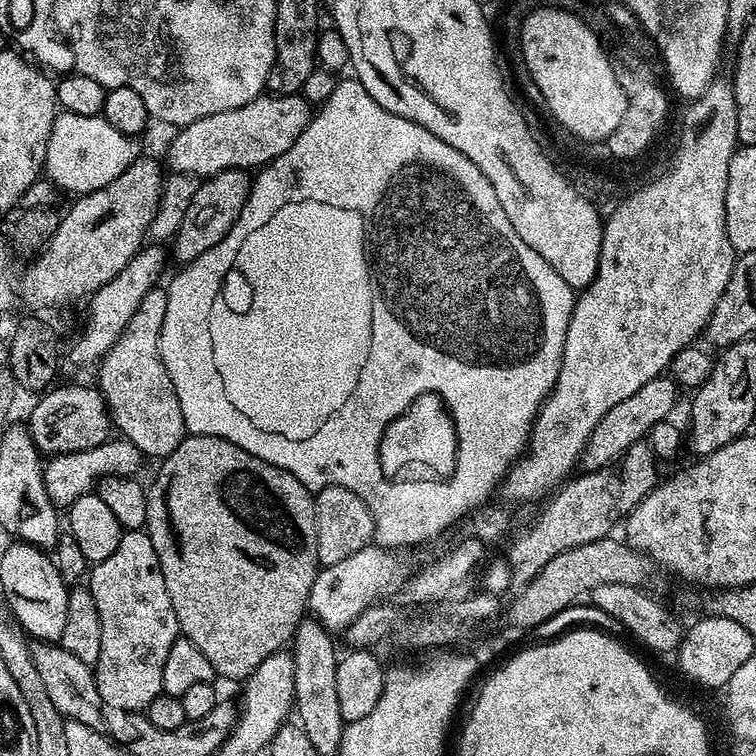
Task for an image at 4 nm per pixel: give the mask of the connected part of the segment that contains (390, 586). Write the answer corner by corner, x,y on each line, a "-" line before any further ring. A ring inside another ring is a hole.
369,546
358,550
358,554
350,554
350,558
342,558
342,562
321,567
310,590
308,612
318,618
329,632
343,633
355,622
358,614
373,607
381,598
388,598
396,587
396,591
401,587
410,569
400,556
403,555
399,551
390,548

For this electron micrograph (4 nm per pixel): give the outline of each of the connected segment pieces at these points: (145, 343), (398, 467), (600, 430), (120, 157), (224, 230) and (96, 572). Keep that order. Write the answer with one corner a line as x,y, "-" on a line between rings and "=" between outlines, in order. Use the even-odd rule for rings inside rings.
163,287
152,288
142,298
142,306
134,310
134,318
122,330
118,342
99,361
100,394
108,406
115,431
123,439
138,446
145,457
169,456
185,438
182,406
178,406
178,394
174,394
174,382
166,374
166,366
160,353
162,322
166,319
167,291
=
424,388
424,392
407,401
404,412
390,422
380,442
380,476
384,476
388,488
392,488
392,484
420,484
420,496
424,496
424,484
452,484
456,472
460,472
460,424
456,424
456,412
452,412
452,404
448,404
444,392
=
661,374
655,380
646,382
642,390
630,394
630,398
622,398
622,402
611,408
602,418
602,422
598,422
594,434
590,434
579,463
584,464
583,467
590,472
599,472
602,468
615,465
630,445
647,437
656,423
667,421
672,416
670,414
676,404
676,392
678,393
676,381
=
61,111
52,123
50,142
46,142
44,172
57,189
64,191
65,188
71,194
93,192
102,186
110,186
126,166
137,160
136,143
133,137
114,130
103,115
83,116
=
231,168
197,183
194,198
190,198
190,206
186,206
186,218
182,218
182,226
176,231
174,243
171,245
177,265
192,264
202,254
206,254
210,246
218,246
218,242
226,238
238,214
242,214
242,206
246,206
252,182
253,177
245,169
=
128,530
121,535
118,550
90,568
92,597
98,606
98,618
102,618
102,654
98,654
98,662
94,666
98,694
102,694
102,702
127,712
147,709
148,704
163,693
162,670
166,667
166,654
170,654
170,646
174,646
181,635
156,550
147,531

